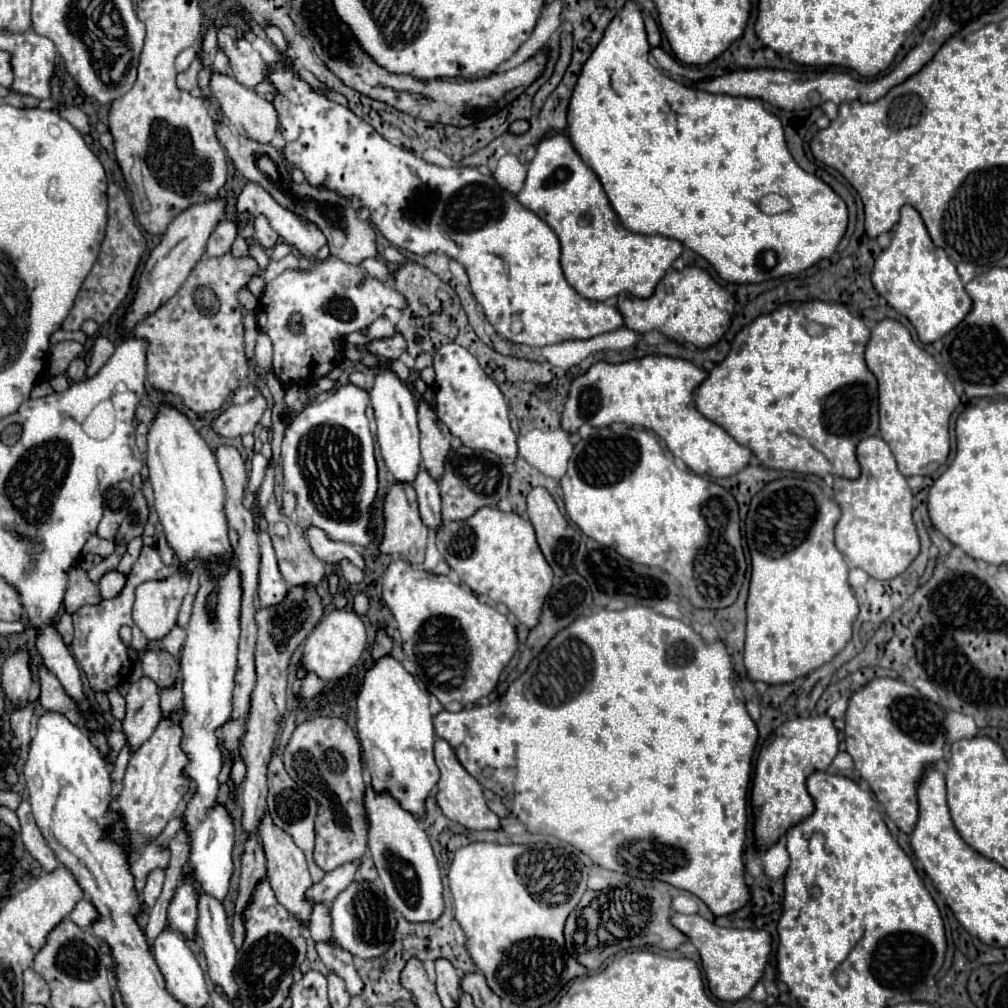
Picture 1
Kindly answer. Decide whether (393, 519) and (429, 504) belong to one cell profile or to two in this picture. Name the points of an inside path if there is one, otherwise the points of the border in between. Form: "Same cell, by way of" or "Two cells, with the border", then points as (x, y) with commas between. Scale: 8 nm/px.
Two cells, with the border (413, 483), (414, 490), (417, 494), (419, 511), (422, 520), (426, 523), (426, 526), (429, 528), (429, 531), (431, 533)

